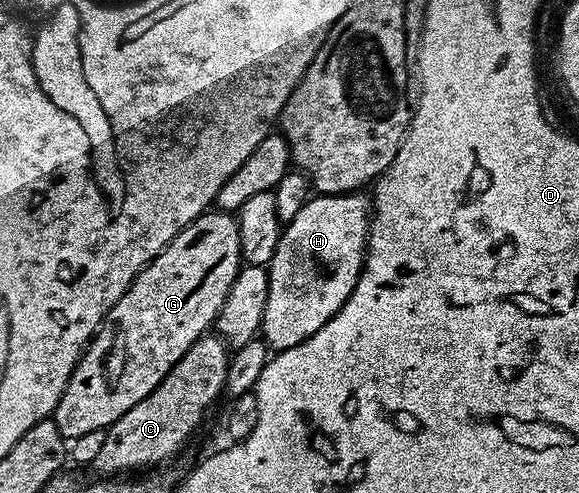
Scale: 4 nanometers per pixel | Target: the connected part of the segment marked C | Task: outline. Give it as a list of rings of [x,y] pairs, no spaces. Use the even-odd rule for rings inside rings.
[[[216,335],[200,337],[183,355],[183,359],[179,359],[179,363],[175,363],[175,367],[171,367],[171,371],[167,371],[167,375],[161,380],[159,387],[155,387],[155,391],[151,391],[151,395],[147,395],[142,401],[135,403],[135,407],[131,407],[131,411],[124,413],[117,422],[105,430],[106,439],[99,450],[98,457],[91,464],[92,468],[98,469],[98,474],[101,475],[125,475],[128,474],[128,469],[145,471],[150,467],[164,466],[161,464],[168,457],[175,456],[188,443],[189,436],[200,427],[201,420],[205,417],[205,409],[211,408],[216,403],[217,396],[222,396],[230,356],[230,350],[220,337]]]

